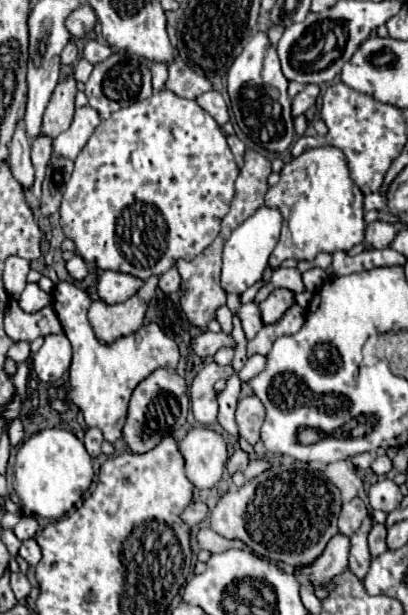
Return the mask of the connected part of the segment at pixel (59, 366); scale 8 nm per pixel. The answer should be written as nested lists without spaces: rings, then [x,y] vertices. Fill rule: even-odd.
[[[48,335],[34,355],[34,371],[42,383],[56,383],[70,367],[72,347],[66,335]]]

